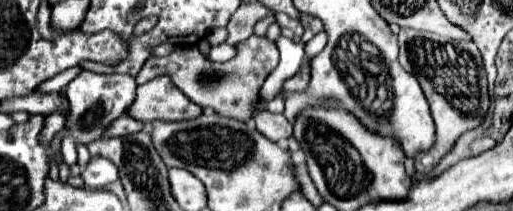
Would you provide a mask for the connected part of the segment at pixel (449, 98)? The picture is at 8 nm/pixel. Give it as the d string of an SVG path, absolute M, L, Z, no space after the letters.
M404 27L398 33L398 43L400 43L400 63L408 73L416 75L430 103L430 111L436 123L434 147L416 157L416 171L430 173L434 165L438 165L438 161L456 145L460 135L482 125L490 109L488 79L486 79L482 55L472 41L446 39L442 35Z

